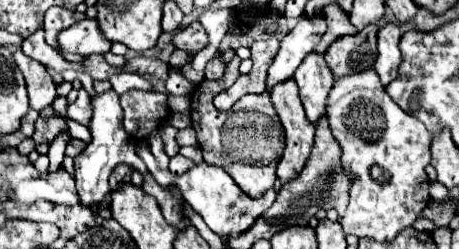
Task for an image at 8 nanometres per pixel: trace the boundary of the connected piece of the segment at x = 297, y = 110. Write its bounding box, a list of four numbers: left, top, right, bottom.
[271,78,315,184]

